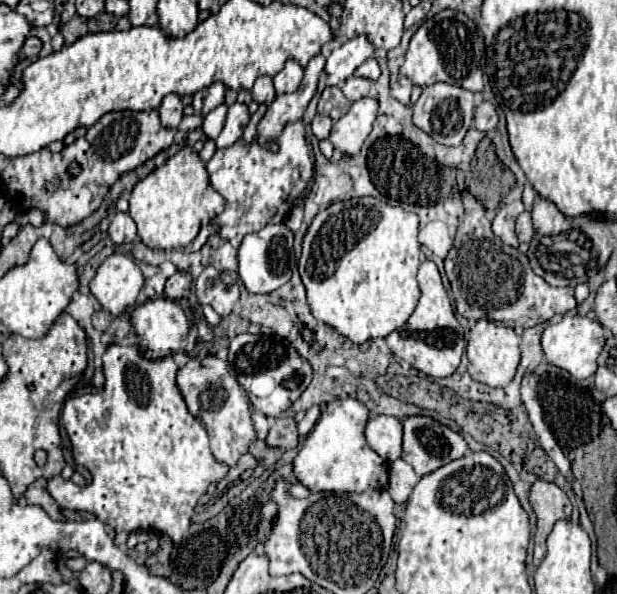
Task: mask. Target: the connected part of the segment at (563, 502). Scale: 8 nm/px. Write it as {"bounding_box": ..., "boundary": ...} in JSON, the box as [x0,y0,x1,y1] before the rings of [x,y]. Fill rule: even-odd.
{"bounding_box":[530,479,572,565],"boundary":[[[538,479],[530,491],[530,505],[538,519],[538,529],[534,535],[534,563],[538,565],[546,557],[546,537],[558,519],[570,517],[572,503],[556,483]]]}

